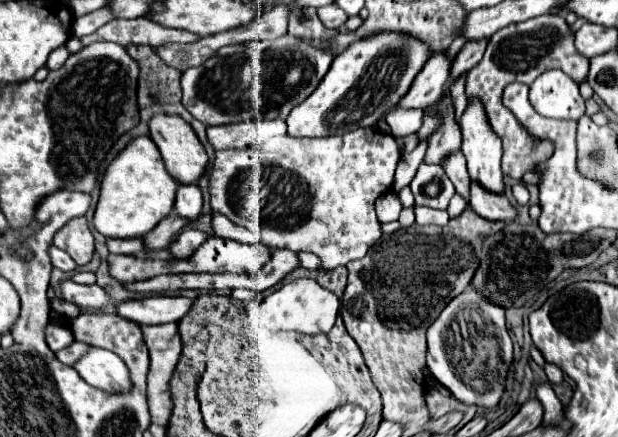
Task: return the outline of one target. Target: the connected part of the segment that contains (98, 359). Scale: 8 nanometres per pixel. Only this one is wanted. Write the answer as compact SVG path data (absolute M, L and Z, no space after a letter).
M92 346L76 364L74 370L80 374L82 380L86 380L90 386L100 388L104 392L116 394L116 392L126 392L130 388L130 378L128 378L128 368L110 350L102 350Z

